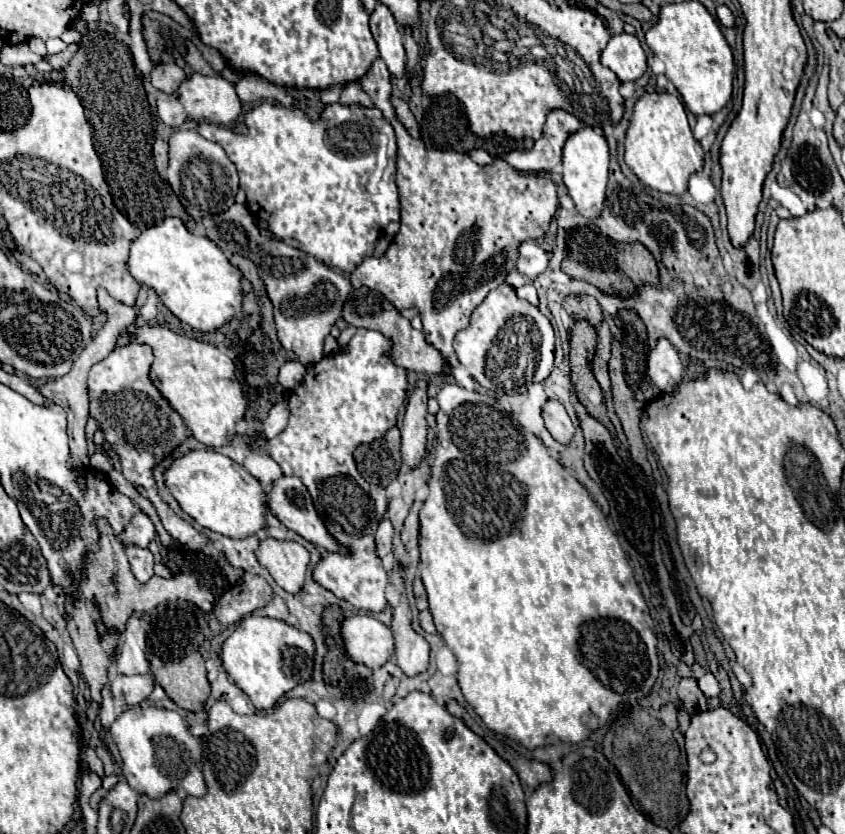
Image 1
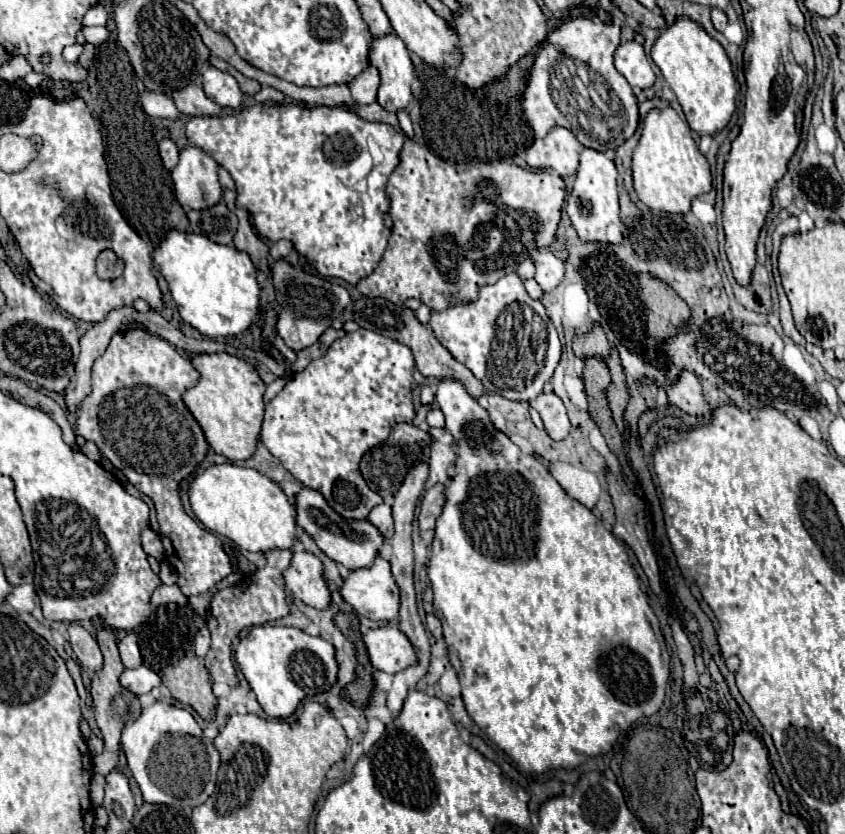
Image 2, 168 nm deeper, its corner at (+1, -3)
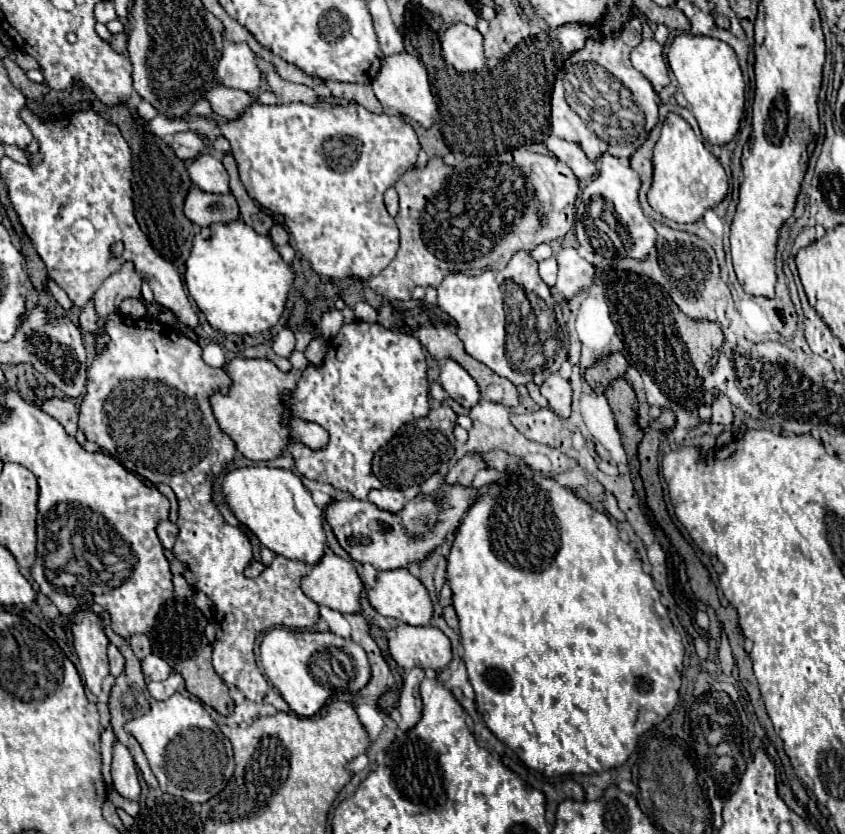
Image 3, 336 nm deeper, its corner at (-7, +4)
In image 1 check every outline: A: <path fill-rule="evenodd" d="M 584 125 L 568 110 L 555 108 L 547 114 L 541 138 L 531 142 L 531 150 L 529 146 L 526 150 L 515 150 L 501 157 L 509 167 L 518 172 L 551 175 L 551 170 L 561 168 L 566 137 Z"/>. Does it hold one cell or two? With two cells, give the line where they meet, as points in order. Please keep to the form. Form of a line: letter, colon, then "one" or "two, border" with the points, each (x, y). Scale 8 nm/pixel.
A: one

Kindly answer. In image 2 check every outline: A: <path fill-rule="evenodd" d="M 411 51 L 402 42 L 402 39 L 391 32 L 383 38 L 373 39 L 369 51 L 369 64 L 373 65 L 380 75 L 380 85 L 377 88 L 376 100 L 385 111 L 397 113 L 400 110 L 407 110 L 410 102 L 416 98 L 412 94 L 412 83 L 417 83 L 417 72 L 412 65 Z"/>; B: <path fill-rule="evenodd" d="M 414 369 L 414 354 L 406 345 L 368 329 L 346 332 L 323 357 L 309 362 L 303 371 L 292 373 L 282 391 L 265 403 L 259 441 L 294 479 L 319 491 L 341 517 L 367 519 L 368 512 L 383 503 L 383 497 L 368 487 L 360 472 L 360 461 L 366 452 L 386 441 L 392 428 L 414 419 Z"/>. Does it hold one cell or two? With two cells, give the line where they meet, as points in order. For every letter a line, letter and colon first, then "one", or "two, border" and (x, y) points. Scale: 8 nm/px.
A: one
B: one

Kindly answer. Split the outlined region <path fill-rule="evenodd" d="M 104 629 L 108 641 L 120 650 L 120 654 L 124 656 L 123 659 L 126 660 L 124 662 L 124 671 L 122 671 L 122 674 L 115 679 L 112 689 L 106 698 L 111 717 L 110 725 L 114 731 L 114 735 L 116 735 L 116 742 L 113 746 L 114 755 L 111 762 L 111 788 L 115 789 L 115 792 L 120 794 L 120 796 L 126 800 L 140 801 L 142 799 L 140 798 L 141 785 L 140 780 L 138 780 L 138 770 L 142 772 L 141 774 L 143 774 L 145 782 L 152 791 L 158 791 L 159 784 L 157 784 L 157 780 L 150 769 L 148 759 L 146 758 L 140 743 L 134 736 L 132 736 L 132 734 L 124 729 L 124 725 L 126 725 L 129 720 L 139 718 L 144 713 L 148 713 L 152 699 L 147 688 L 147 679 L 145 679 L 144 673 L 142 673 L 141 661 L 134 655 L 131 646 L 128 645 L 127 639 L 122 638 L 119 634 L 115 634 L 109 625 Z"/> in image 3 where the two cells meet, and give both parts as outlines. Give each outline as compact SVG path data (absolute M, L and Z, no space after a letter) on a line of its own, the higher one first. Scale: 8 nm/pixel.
M109 625L104 629L108 641L120 650L120 654L124 656L123 659L126 660L124 662L124 671L122 671L122 674L115 679L112 689L106 698L111 717L110 725L114 731L114 735L116 735L116 741L124 744L124 746L128 748L128 751L130 751L132 758L134 758L134 762L137 765L137 769L142 772L141 774L143 774L143 778L148 787L150 787L152 791L158 791L159 784L157 784L157 780L150 769L148 759L146 758L140 743L134 736L132 736L132 734L124 729L124 725L126 725L129 720L139 718L144 713L149 712L152 699L147 688L147 679L145 679L144 673L142 673L141 661L134 655L131 646L128 645L127 639L122 638L119 634L115 634Z
M116 741L112 766L112 787L122 798L130 801L140 801L141 785L138 776L137 765L128 748Z

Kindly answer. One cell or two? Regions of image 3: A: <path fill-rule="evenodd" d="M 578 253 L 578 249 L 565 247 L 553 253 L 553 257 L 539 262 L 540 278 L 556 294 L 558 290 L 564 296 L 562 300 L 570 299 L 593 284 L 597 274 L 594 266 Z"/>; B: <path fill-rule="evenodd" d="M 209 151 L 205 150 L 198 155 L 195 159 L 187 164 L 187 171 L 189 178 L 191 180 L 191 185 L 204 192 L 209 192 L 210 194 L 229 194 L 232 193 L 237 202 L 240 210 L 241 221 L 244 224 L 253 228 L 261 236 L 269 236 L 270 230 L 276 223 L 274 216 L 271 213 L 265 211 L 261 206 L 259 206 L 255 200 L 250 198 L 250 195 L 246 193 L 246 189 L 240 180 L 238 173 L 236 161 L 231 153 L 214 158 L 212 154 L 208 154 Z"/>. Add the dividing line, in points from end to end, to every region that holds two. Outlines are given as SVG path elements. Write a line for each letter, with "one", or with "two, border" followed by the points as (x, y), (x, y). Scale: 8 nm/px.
A: two, border (554, 256), (557, 263), (554, 289)
B: two, border (220, 157), (228, 177), (228, 188), (231, 192)

